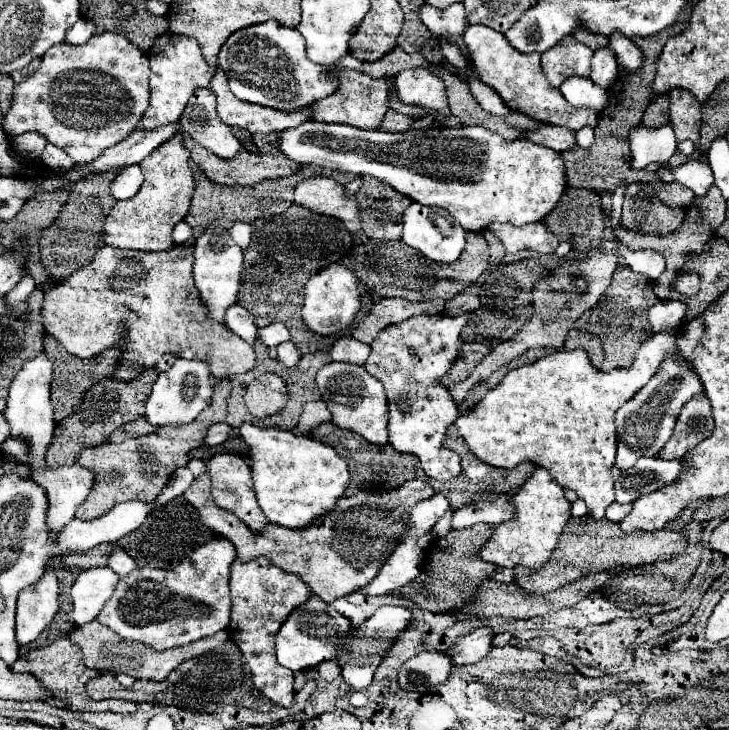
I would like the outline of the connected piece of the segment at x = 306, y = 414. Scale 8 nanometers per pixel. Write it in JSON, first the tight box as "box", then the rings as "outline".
{"box":[297,400,331,434],"outline":[[[323,400],[317,402],[307,402],[303,408],[303,414],[299,418],[297,430],[301,434],[309,434],[313,426],[317,426],[319,422],[329,422],[331,420],[331,412],[327,410],[327,404]]]}

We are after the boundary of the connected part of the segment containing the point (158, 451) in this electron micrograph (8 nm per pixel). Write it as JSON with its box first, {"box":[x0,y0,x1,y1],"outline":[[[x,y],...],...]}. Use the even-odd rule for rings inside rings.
{"box":[75,378,231,520],"outline":[[[223,378],[215,386],[211,404],[191,424],[185,424],[185,426],[161,426],[161,428],[157,428],[157,432],[153,432],[149,436],[129,438],[129,440],[119,442],[119,444],[105,442],[105,444],[101,444],[97,448],[81,450],[81,454],[77,456],[77,464],[81,464],[83,468],[89,468],[91,472],[95,472],[97,480],[93,480],[91,494],[77,508],[75,518],[81,518],[81,520],[97,518],[97,516],[109,512],[115,504],[125,502],[125,500],[137,500],[137,498],[139,500],[153,500],[161,492],[161,488],[167,484],[167,480],[173,474],[173,470],[179,468],[179,466],[185,466],[189,462],[187,460],[187,452],[191,448],[201,446],[209,426],[225,420],[229,394],[231,394],[231,380]],[[115,472],[119,472],[117,478],[113,478]]]}

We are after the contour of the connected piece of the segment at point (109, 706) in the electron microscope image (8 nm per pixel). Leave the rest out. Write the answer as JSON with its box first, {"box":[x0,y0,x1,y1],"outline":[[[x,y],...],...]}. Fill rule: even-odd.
{"box":[11,638,137,714],"outline":[[[59,638],[55,640],[51,646],[47,648],[37,648],[25,656],[19,656],[15,660],[15,664],[11,666],[13,672],[27,672],[27,674],[33,674],[35,678],[41,680],[41,684],[53,692],[53,696],[61,698],[67,708],[71,710],[85,710],[85,712],[119,712],[119,714],[127,714],[127,712],[135,712],[137,710],[137,704],[135,702],[129,702],[129,700],[101,700],[101,702],[95,702],[93,698],[89,698],[89,694],[85,692],[85,684],[87,680],[99,676],[101,672],[99,670],[89,670],[83,660],[81,660],[81,650],[69,642],[69,638]]]}

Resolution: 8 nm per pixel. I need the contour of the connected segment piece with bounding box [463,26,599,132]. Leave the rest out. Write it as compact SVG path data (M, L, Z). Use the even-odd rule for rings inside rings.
M469 26L463 34L463 40L471 52L473 66L477 70L477 74L481 76L481 80L485 84L493 86L511 110L523 112L545 124L569 128L573 132L583 126L597 126L597 120L599 120L597 112L587 110L587 108L569 106L567 100L563 100L561 90L553 88L547 82L547 78L541 70L539 54L521 54L521 52L513 50L509 40L505 40L505 36L501 32L495 32L493 28L485 28L485 26Z

